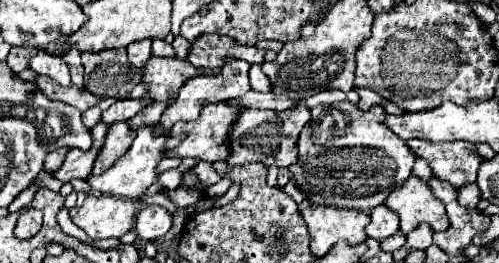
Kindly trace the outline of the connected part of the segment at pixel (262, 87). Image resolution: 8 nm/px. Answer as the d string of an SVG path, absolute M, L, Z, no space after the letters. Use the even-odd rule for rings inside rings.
M252 65L250 67L250 83L252 83L252 89L256 89L256 91L270 91L270 81L268 81L268 77L260 71L260 65Z

